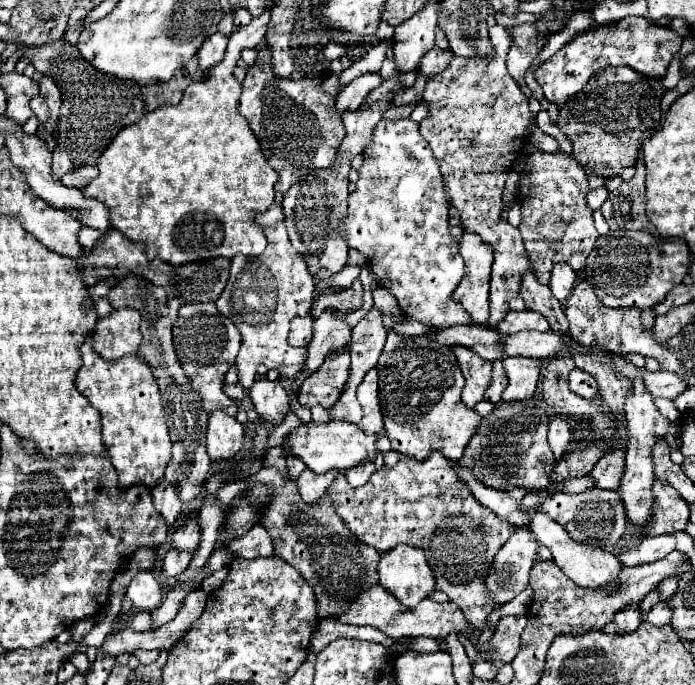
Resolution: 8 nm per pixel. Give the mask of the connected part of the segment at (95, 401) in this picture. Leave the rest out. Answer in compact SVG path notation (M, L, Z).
M92 335L80 345L82 367L76 373L76 389L100 411L102 443L118 473L118 487L146 485L152 487L162 479L170 461L170 435L158 381L150 365L137 354L128 354L115 361L102 359L92 347Z

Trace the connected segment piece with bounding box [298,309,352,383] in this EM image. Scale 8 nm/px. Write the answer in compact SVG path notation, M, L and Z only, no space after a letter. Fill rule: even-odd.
M324 309L322 315L314 321L314 339L308 345L310 351L308 351L308 359L306 359L306 371L302 371L302 375L298 375L298 383L302 383L302 379L306 375L316 371L330 351L340 349L350 341L352 329L340 315L342 315L342 311Z

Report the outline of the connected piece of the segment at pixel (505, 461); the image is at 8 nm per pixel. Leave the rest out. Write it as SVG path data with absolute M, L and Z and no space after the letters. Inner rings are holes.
M542 395L526 403L500 401L496 409L480 423L480 431L470 439L460 463L474 471L474 477L494 489L546 489L554 473L556 459L546 441L550 409Z

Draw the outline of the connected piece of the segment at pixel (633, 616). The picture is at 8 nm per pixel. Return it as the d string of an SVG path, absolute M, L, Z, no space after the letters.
M628 605L622 611L618 611L612 619L612 623L608 623L604 627L606 633L622 633L622 631L636 631L638 623L642 623L642 609L640 605Z

